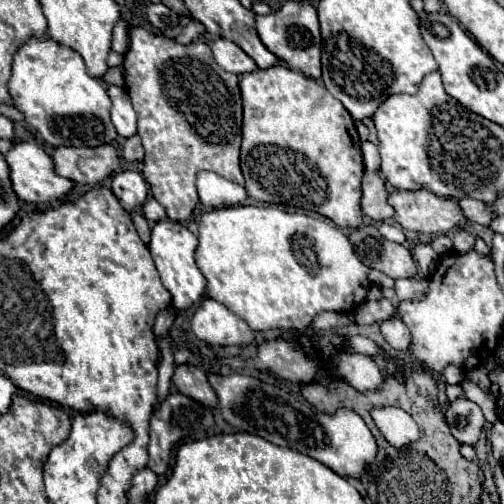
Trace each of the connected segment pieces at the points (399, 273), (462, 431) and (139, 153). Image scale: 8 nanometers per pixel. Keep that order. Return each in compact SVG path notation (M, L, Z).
M372 225L352 229L348 239L354 247L356 257L364 265L378 269L392 279L400 279L400 277L410 279L418 271L412 253L404 245L382 237L380 231Z
M458 397L446 409L446 423L458 443L474 445L482 433L486 419L482 415L482 409L476 403L464 397Z
M138 135L126 139L124 149L122 149L122 157L124 157L128 163L132 163L132 161L142 161L142 159L144 159L144 147L142 147Z

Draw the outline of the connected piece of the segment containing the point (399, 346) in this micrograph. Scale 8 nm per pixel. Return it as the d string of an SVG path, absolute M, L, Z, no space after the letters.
M390 317L386 321L380 323L380 331L382 337L396 349L396 351L404 351L408 349L412 337L410 337L410 329L404 325L404 321L400 321L398 317Z

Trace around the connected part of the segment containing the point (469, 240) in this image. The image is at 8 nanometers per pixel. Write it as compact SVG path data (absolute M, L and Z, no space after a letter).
M458 227L458 229L454 231L454 235L452 235L452 241L454 241L454 249L460 251L460 253L464 253L464 251L468 251L468 249L474 247L476 237L474 237L468 229Z

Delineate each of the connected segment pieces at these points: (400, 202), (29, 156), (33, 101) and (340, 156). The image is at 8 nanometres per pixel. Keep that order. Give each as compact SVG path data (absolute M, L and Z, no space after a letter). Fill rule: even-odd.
M424 189L396 191L388 197L388 205L394 207L394 219L404 229L422 235L448 235L458 225L464 225L464 217L456 203L436 197Z
M26 141L14 143L14 147L4 157L6 157L8 167L10 167L12 189L14 189L16 197L20 201L48 203L48 201L56 201L56 199L64 199L66 193L72 189L72 181L56 175L50 155L42 147L38 147L34 143L26 143Z
M32 39L18 49L8 89L16 107L24 113L24 119L52 147L98 147L118 139L110 119L112 103L106 89L86 73L86 65L76 51L52 39Z
M284 65L244 73L240 77L240 95L244 107L242 173L248 195L262 203L280 203L286 207L316 211L332 219L338 227L362 225L360 181L364 175L364 163L354 119L344 105L332 97L324 85L318 85L312 77Z

